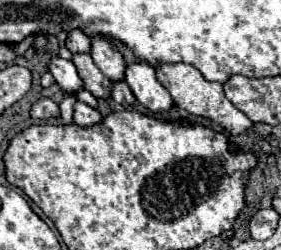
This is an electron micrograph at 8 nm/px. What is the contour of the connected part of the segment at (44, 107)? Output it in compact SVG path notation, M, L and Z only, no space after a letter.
M39 99L33 109L31 109L31 117L33 119L51 119L51 117L59 117L59 105L53 103L51 99Z

